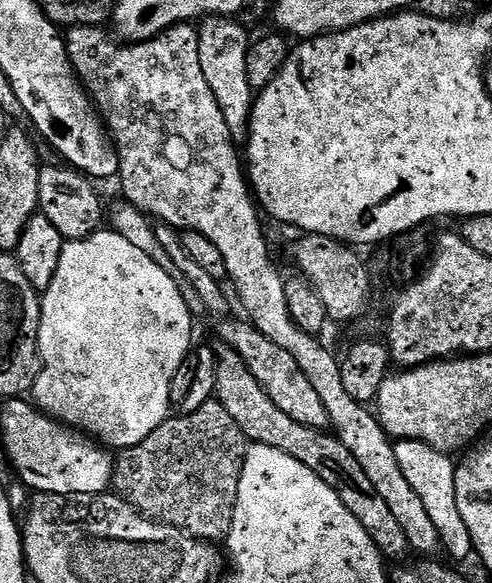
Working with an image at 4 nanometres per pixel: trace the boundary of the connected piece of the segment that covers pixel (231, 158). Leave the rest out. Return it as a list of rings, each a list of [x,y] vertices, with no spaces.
[[[191,23],[186,24],[176,24],[172,28],[167,28],[165,32],[161,32],[159,36],[155,36],[153,40],[143,40],[140,44],[130,44],[127,42],[117,42],[111,35],[110,37],[107,36],[106,33],[104,33],[105,29],[100,26],[78,26],[77,28],[70,28],[67,29],[66,32],[66,43],[68,46],[68,57],[70,58],[70,62],[72,63],[72,68],[76,72],[77,76],[80,77],[80,83],[84,85],[84,91],[88,93],[89,96],[92,98],[93,104],[96,106],[96,111],[100,114],[100,119],[104,121],[107,130],[108,135],[112,141],[113,144],[116,145],[116,153],[118,154],[118,158],[120,159],[120,175],[118,177],[118,183],[120,183],[120,188],[122,191],[124,191],[123,199],[127,201],[127,203],[133,204],[137,210],[140,212],[143,212],[147,214],[149,217],[155,218],[157,221],[169,224],[171,228],[177,229],[177,230],[183,230],[184,232],[197,232],[198,234],[202,234],[202,238],[210,238],[210,242],[214,242],[214,246],[218,246],[219,252],[222,254],[222,259],[226,261],[226,270],[228,271],[227,279],[229,281],[232,280],[232,284],[234,287],[236,287],[236,296],[235,299],[238,301],[240,299],[240,304],[242,307],[244,307],[243,315],[246,317],[246,320],[249,324],[252,324],[254,327],[257,328],[261,332],[262,335],[264,335],[266,338],[270,339],[272,342],[274,342],[275,345],[279,347],[279,349],[286,350],[287,353],[291,355],[295,359],[295,361],[298,362],[299,369],[303,371],[304,374],[306,374],[306,377],[310,378],[311,385],[314,386],[315,391],[319,395],[320,398],[322,398],[322,405],[326,408],[326,414],[328,415],[328,423],[330,425],[331,431],[336,435],[336,437],[342,442],[342,446],[346,446],[346,450],[350,450],[350,454],[354,454],[354,459],[358,462],[358,466],[362,466],[362,471],[365,472],[366,478],[370,478],[370,483],[374,485],[374,490],[378,490],[378,495],[381,496],[382,499],[386,501],[386,506],[390,506],[390,514],[394,514],[394,519],[398,521],[398,526],[402,526],[402,530],[404,533],[406,533],[406,542],[408,543],[409,549],[413,553],[415,552],[421,552],[419,555],[424,558],[432,558],[435,557],[437,554],[436,551],[439,553],[441,551],[442,545],[440,542],[440,535],[438,534],[438,526],[434,526],[434,521],[430,519],[430,514],[426,510],[426,505],[422,503],[422,498],[418,498],[418,490],[414,490],[414,486],[410,486],[410,482],[408,479],[406,479],[406,474],[402,474],[402,466],[398,466],[398,454],[396,453],[396,446],[391,436],[388,435],[388,431],[380,425],[380,417],[376,415],[375,411],[369,405],[367,404],[359,404],[358,402],[354,402],[354,398],[350,398],[350,393],[344,389],[344,385],[342,383],[342,370],[340,369],[340,360],[338,359],[338,356],[335,356],[334,353],[331,352],[328,348],[323,348],[322,345],[319,343],[321,342],[317,337],[311,336],[310,334],[306,334],[302,330],[298,330],[298,326],[294,322],[294,318],[290,318],[290,306],[286,306],[286,286],[284,285],[284,281],[286,279],[285,273],[280,273],[278,269],[276,269],[276,264],[274,261],[272,261],[272,256],[270,253],[268,253],[268,240],[266,237],[264,237],[264,224],[262,221],[260,221],[261,213],[259,212],[257,203],[254,201],[253,193],[250,191],[250,184],[249,181],[246,179],[246,172],[245,169],[242,167],[242,156],[240,153],[240,156],[238,153],[236,153],[236,148],[238,148],[237,141],[232,139],[232,135],[230,134],[230,126],[226,126],[226,118],[222,118],[222,110],[218,110],[218,102],[214,98],[214,90],[210,90],[210,86],[206,82],[206,78],[202,78],[202,65],[198,62],[198,31]]]

